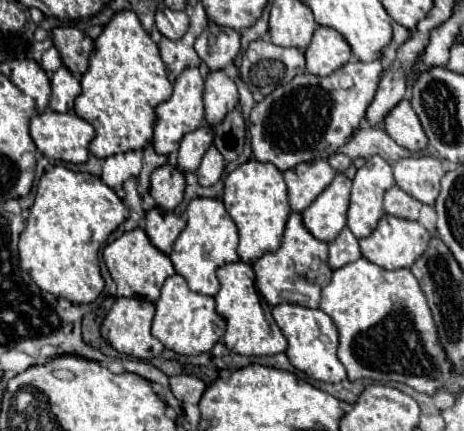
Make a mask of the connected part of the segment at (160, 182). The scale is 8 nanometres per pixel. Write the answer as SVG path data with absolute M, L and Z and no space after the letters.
M165 165L153 171L151 175L151 197L155 199L155 207L163 213L175 211L183 201L185 191L185 175L175 165Z

